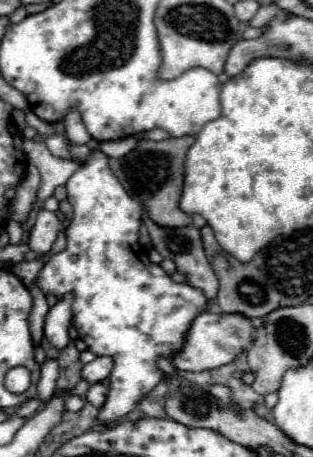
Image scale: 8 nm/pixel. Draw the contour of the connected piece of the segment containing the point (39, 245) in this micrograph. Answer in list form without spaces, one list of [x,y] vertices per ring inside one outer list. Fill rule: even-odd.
[[[41,208],[37,214],[37,220],[35,220],[35,226],[31,230],[31,236],[29,236],[31,250],[35,250],[39,256],[47,254],[59,234],[59,230],[61,230],[59,214]]]

